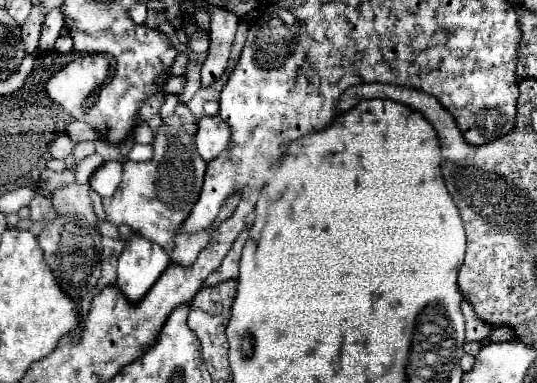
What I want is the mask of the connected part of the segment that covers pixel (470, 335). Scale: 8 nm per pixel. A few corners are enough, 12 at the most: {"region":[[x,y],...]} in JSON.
{"region":[[462,300],[466,342],[482,342],[490,324],[476,316],[468,300]]}

